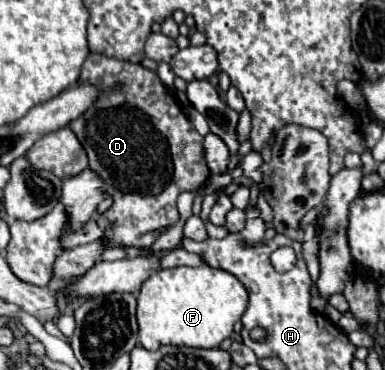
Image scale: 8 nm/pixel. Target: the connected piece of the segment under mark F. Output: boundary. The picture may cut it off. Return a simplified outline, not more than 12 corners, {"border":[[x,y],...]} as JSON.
{"border":[[173,267],[137,297],[145,349],[217,349],[247,309],[223,269]]}

